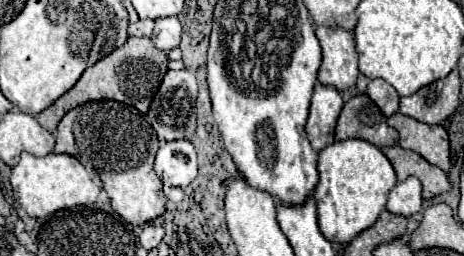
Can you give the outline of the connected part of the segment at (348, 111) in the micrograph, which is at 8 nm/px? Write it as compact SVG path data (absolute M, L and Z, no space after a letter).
M357 95L345 103L337 121L335 137L339 141L359 137L371 141L375 147L395 145L399 139L397 131L387 125L387 117L367 95Z

